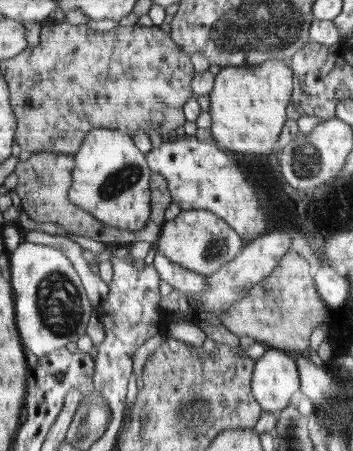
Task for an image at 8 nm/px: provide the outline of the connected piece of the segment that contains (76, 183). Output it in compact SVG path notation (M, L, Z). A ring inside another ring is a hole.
M96 128L84 137L80 151L72 157L75 168L68 188L72 203L118 230L136 231L145 227L152 209L149 182L153 172L131 136L120 130Z

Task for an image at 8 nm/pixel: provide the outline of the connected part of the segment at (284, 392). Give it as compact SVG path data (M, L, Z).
M267 348L263 356L254 362L251 392L262 410L273 414L282 410L300 387L292 353Z

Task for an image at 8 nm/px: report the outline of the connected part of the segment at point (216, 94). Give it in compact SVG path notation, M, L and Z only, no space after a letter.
M267 60L252 68L223 68L215 76L210 96L212 136L220 148L242 154L269 155L276 151L278 136L287 121L286 110L293 94L293 70L282 60Z

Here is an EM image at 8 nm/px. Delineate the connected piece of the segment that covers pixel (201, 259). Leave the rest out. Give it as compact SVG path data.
M181 210L176 218L165 222L156 242L157 250L174 264L202 275L214 274L226 262L234 260L244 244L245 239L240 237L222 217L204 210Z

